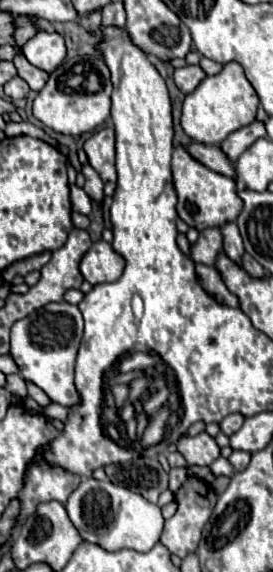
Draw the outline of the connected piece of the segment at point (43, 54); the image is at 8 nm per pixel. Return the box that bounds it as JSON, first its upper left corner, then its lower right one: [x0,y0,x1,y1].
[21,30,65,72]

